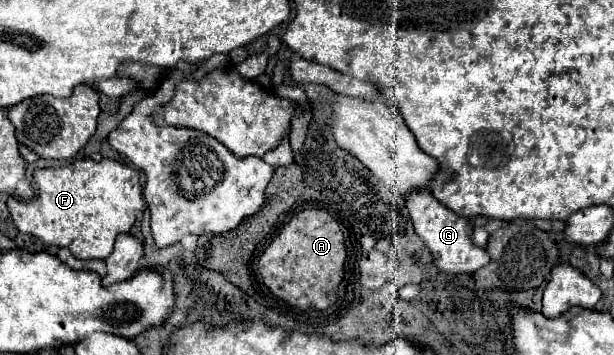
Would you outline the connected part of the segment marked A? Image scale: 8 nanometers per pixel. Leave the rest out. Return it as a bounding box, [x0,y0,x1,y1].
[258,209,344,309]

